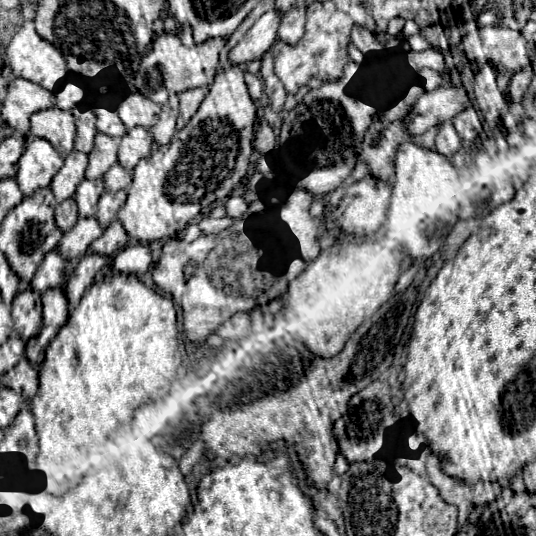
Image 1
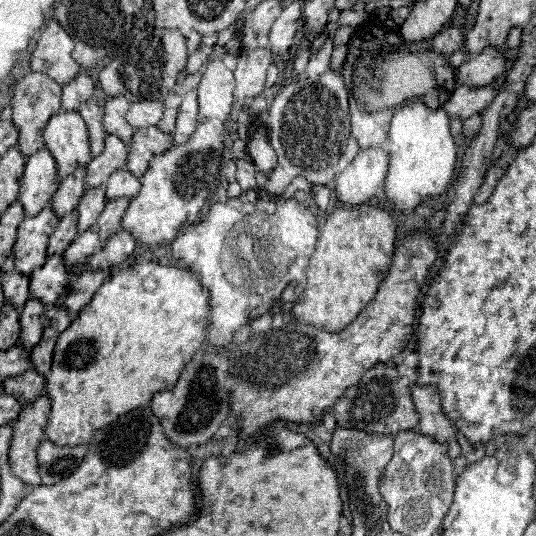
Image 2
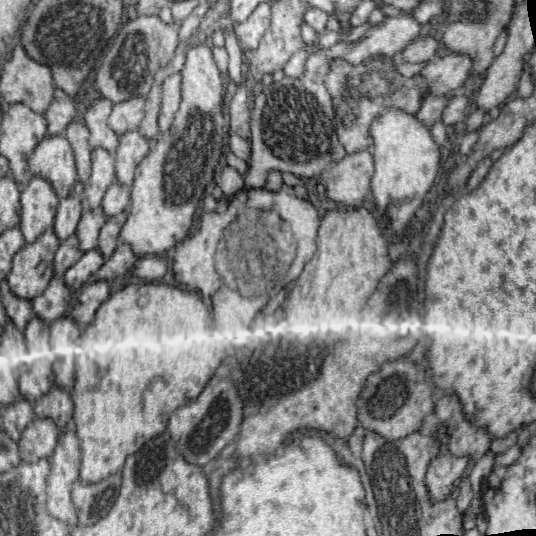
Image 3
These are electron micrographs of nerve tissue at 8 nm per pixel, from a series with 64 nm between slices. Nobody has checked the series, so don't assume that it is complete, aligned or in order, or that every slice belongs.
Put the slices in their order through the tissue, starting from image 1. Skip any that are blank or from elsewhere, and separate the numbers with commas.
1, 3, 2

